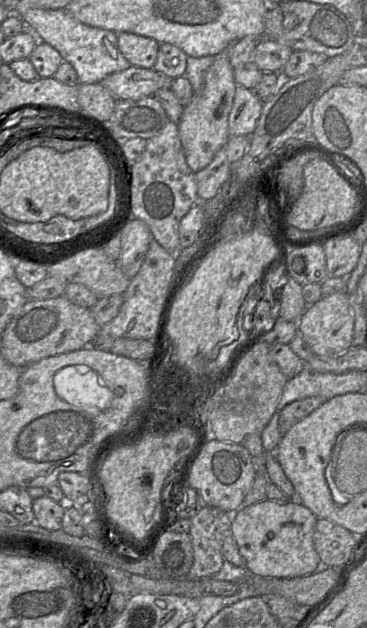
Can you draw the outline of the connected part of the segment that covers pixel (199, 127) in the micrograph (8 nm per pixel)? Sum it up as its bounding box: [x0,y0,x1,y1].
[177,47,236,173]

